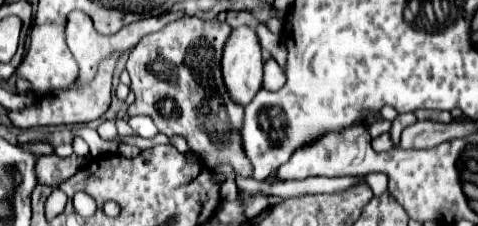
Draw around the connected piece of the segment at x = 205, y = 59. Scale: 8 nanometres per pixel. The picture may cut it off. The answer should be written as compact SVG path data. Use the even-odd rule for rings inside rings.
M185 17L165 25L159 33L143 37L127 59L127 73L135 93L135 101L129 105L127 113L129 117L151 117L157 129L169 137L185 137L189 149L199 153L201 161L211 171L229 163L237 175L251 177L253 165L245 159L241 147L243 107L231 101L221 77L221 53L229 33L231 27L227 23ZM165 63L173 67L175 81L165 81L161 71Z

